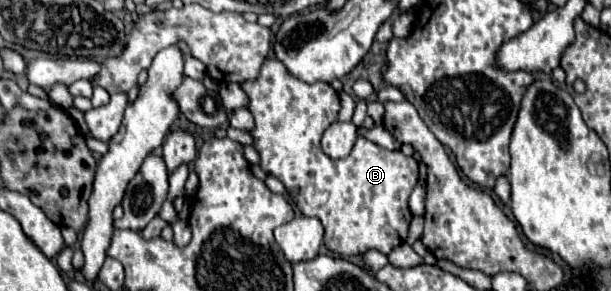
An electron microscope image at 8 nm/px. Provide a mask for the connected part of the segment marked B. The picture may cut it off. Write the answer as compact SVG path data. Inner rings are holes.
M270 56L260 70L258 80L244 82L244 92L250 98L250 112L254 114L256 128L252 130L254 148L260 154L260 166L268 174L276 176L288 190L290 198L298 204L304 216L314 216L322 222L326 230L324 244L328 250L338 252L342 256L362 254L370 248L390 254L392 248L400 246L408 235L408 224L412 220L408 208L408 196L418 184L418 162L412 156L404 156L400 150L386 150L378 144L368 140L356 140L350 154L340 160L332 160L330 156L322 154L320 138L322 132L336 122L338 116L338 94L326 82L306 84L294 78L286 66ZM298 118L304 118L304 124L298 124Z

